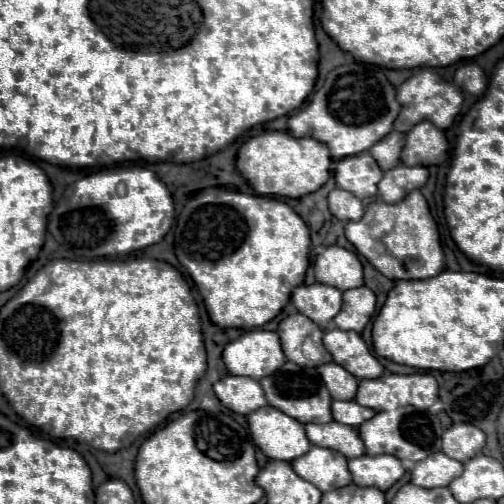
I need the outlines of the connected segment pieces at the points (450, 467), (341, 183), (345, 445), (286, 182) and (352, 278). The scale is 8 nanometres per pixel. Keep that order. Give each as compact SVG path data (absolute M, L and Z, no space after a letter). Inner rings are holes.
M435 452L433 456L427 456L425 460L417 462L411 472L411 482L421 488L437 488L437 486L449 486L451 480L461 476L463 464L445 456L443 452Z
M369 152L347 156L335 162L337 186L353 192L357 198L375 196L381 176L383 176L383 170L377 166L377 162Z
M331 420L327 424L305 424L305 430L307 438L315 446L337 450L347 458L357 458L365 454L365 444L359 438L359 432L355 428L349 428L347 424Z
M263 132L249 138L237 154L237 170L261 196L301 198L319 190L329 178L331 154L325 144L313 138L295 138L289 132Z
M327 246L315 260L315 278L321 284L329 284L345 292L349 288L363 286L363 266L355 252L341 246Z

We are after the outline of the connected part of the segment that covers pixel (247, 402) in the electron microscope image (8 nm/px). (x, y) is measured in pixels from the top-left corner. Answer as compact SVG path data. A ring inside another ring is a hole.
M227 374L213 386L213 390L223 406L227 406L229 410L243 414L243 416L247 416L253 410L263 408L267 404L261 384L247 376Z

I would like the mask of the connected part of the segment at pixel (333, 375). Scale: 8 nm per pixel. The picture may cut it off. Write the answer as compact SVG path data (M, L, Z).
M337 362L321 364L317 370L319 370L325 386L329 388L333 400L353 400L355 398L359 382L357 382L357 378L353 374L349 374Z

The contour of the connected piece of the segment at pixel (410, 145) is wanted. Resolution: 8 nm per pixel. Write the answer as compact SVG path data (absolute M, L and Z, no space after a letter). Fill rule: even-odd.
M419 122L407 132L407 142L401 152L405 166L439 166L447 160L447 138L431 122Z

